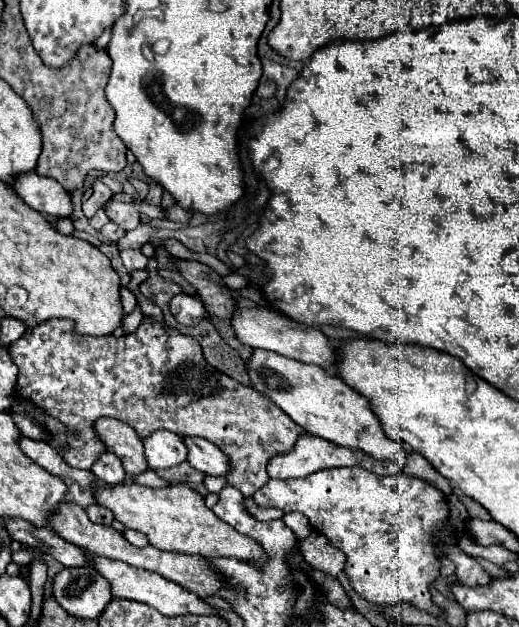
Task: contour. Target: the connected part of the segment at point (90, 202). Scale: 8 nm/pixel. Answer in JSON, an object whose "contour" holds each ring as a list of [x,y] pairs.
{"contour":[[[99,179],[95,180],[92,185],[92,196],[82,203],[82,210],[84,215],[91,219],[95,213],[112,197],[111,189],[101,182]]]}

